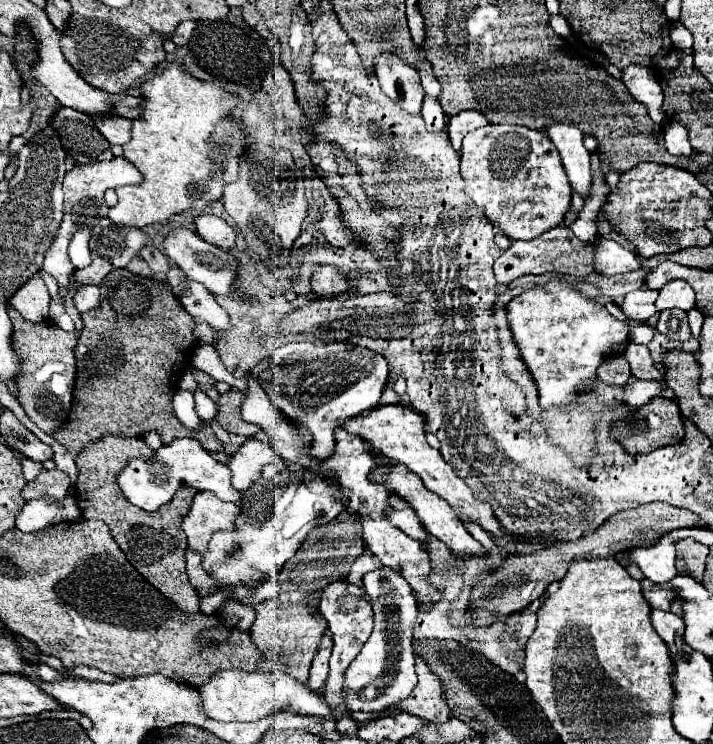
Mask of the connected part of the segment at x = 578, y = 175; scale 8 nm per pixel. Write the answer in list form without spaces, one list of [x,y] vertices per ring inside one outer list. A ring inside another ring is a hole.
[[[554,124],[546,130],[546,134],[562,156],[562,164],[566,168],[572,190],[576,190],[580,198],[586,200],[592,188],[592,172],[590,172],[590,152],[582,144],[584,134],[568,124]]]

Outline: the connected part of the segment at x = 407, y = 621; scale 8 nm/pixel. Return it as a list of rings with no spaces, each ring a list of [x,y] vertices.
[[[382,566],[364,576],[364,590],[374,608],[374,630],[360,654],[346,670],[344,700],[350,712],[382,712],[402,702],[416,686],[414,654],[412,654],[412,628],[416,622],[418,606],[414,590],[406,584],[402,568]]]

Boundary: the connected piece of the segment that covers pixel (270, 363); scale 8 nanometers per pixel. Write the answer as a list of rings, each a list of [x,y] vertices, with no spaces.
[[[320,340],[286,344],[252,368],[252,378],[268,392],[274,406],[312,432],[312,456],[316,460],[328,458],[334,450],[334,428],[378,404],[388,376],[390,368],[382,354],[358,344],[324,344]]]

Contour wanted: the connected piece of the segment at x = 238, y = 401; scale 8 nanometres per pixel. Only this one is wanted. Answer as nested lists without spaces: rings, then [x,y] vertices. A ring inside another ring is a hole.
[[[230,390],[230,392],[222,394],[218,400],[218,416],[216,418],[230,434],[242,434],[242,436],[250,438],[250,436],[258,434],[260,428],[242,420],[242,416],[240,416],[242,400],[244,400],[244,396],[238,390]]]

